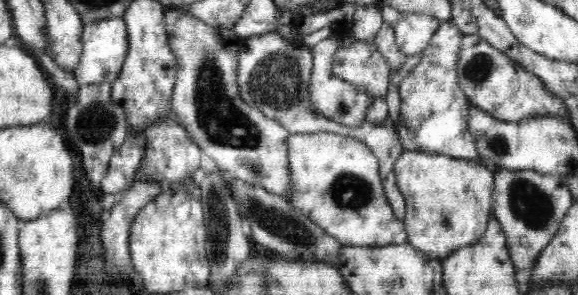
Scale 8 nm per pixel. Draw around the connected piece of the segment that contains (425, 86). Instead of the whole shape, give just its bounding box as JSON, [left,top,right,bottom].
[394,21,480,163]

